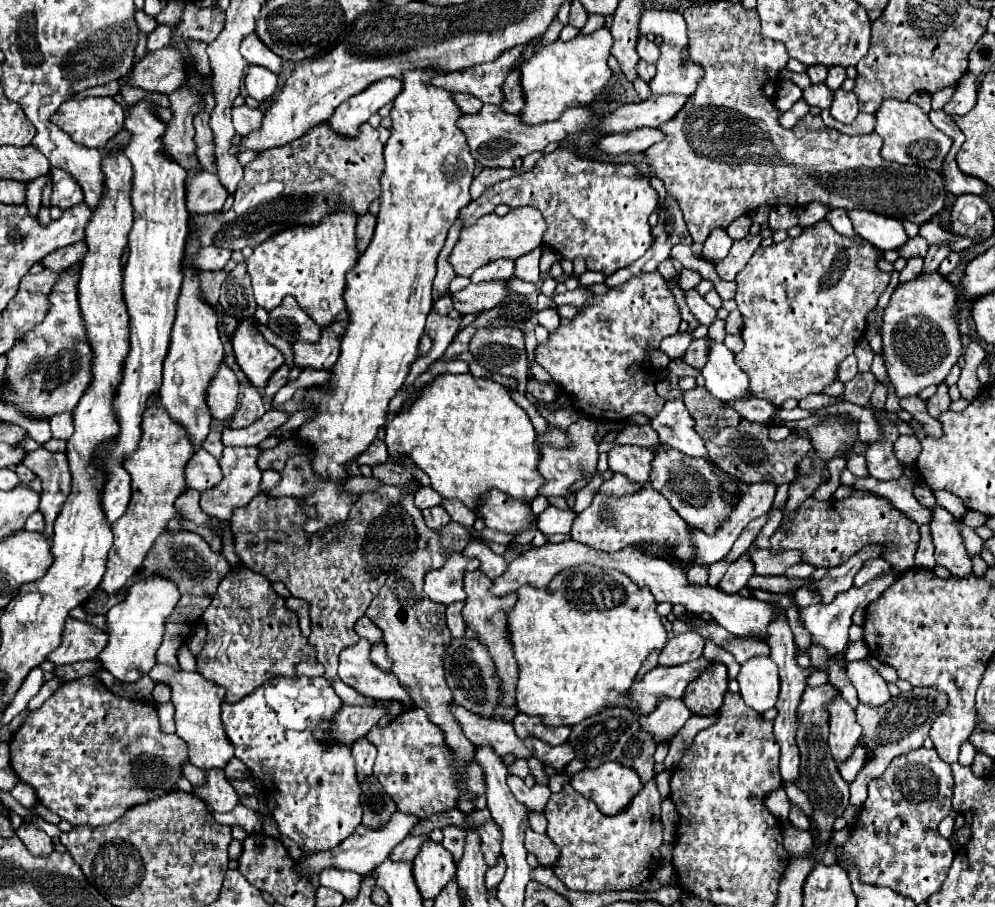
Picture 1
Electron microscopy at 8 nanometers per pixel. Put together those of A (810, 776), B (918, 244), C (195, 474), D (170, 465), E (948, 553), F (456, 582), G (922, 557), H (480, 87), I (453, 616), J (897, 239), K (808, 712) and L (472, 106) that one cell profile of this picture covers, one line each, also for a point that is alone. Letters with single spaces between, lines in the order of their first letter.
A K
B
C
D
E
F
G
H
I
J
L

